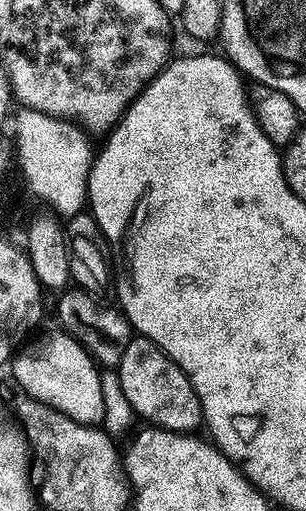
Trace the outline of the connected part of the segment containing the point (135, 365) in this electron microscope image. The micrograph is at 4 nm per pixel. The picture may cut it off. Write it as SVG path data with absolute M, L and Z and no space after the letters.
M138 335L131 338L131 340L128 341L126 345L122 346L120 353L121 353L121 357L120 359L119 357L117 359L117 365L119 361L119 367L117 368L116 366L115 374L119 382L121 383L121 389L125 394L125 399L129 400L132 412L138 418L139 416L141 416L145 420L147 420L144 422L147 422L148 424L151 424L152 426L155 426L156 428L173 430L175 433L194 432L195 430L198 430L198 428L200 428L200 425L202 424L203 412L201 411L200 400L197 397L197 393L193 389L192 384L189 383L188 377L181 371L179 367L177 367L175 363L173 363L170 359L168 359L166 353L163 353L162 351L160 351L160 349L154 343L152 343L151 340L147 340L144 337L141 337Z

